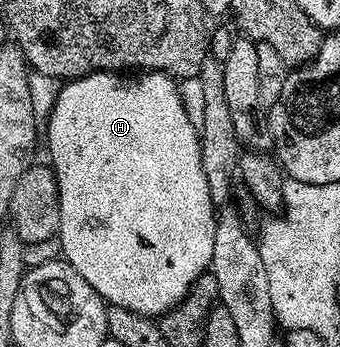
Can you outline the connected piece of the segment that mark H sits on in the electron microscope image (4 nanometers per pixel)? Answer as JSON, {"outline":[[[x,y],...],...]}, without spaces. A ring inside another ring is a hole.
{"outline":[[[93,71],[89,75],[81,75],[77,79],[68,80],[58,90],[57,100],[55,105],[51,109],[47,122],[43,127],[43,143],[49,146],[49,159],[55,177],[57,178],[57,184],[59,185],[59,221],[61,222],[61,229],[59,232],[59,238],[61,240],[61,254],[64,262],[68,263],[70,267],[75,269],[75,273],[79,273],[79,277],[83,277],[83,281],[87,281],[87,285],[91,285],[91,289],[95,289],[95,293],[99,293],[101,298],[105,300],[106,304],[115,307],[126,307],[131,309],[135,313],[140,315],[147,315],[150,317],[160,317],[165,314],[166,311],[170,311],[173,307],[178,307],[183,301],[183,297],[191,289],[191,285],[198,277],[201,276],[204,271],[213,262],[213,246],[215,245],[215,225],[217,224],[218,214],[215,212],[215,206],[211,199],[211,193],[208,191],[207,178],[203,175],[203,164],[200,161],[200,143],[201,137],[199,134],[199,128],[195,125],[191,125],[191,117],[187,117],[187,109],[183,109],[183,101],[181,100],[181,88],[175,82],[175,79],[170,75],[165,75],[159,71],[147,71],[144,73],[114,73],[111,71]]]}

